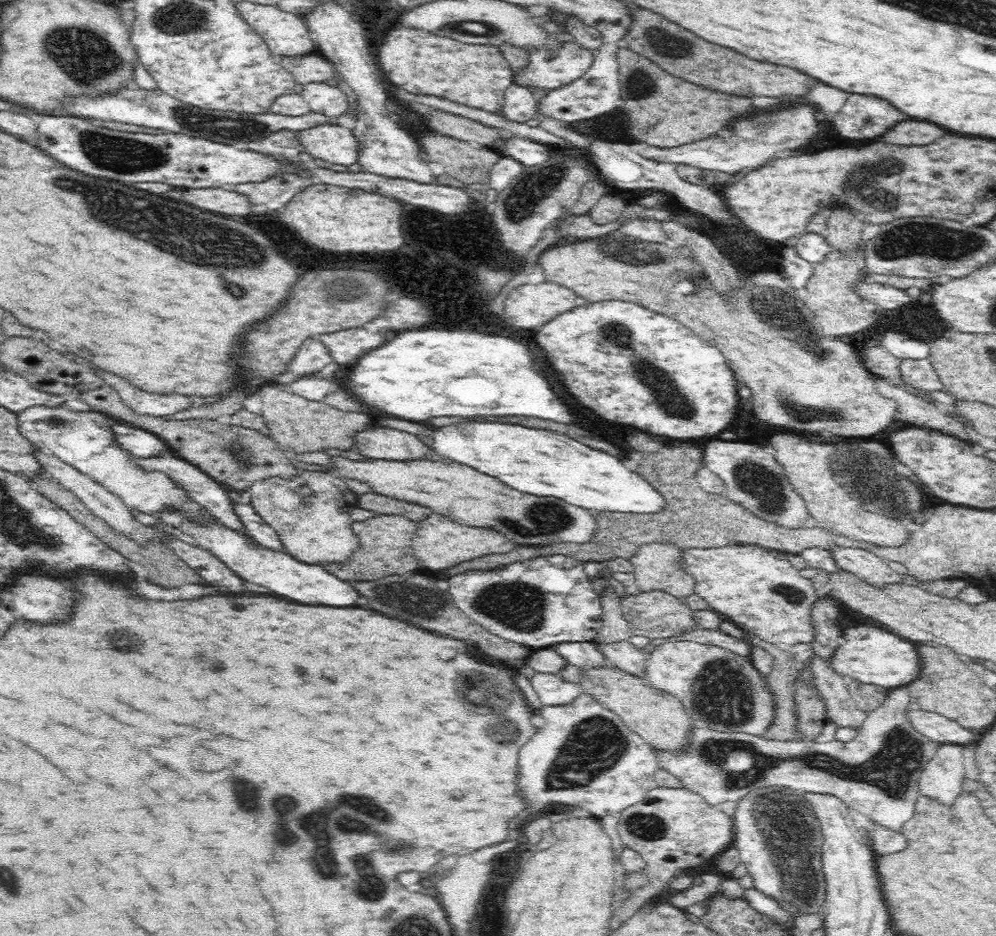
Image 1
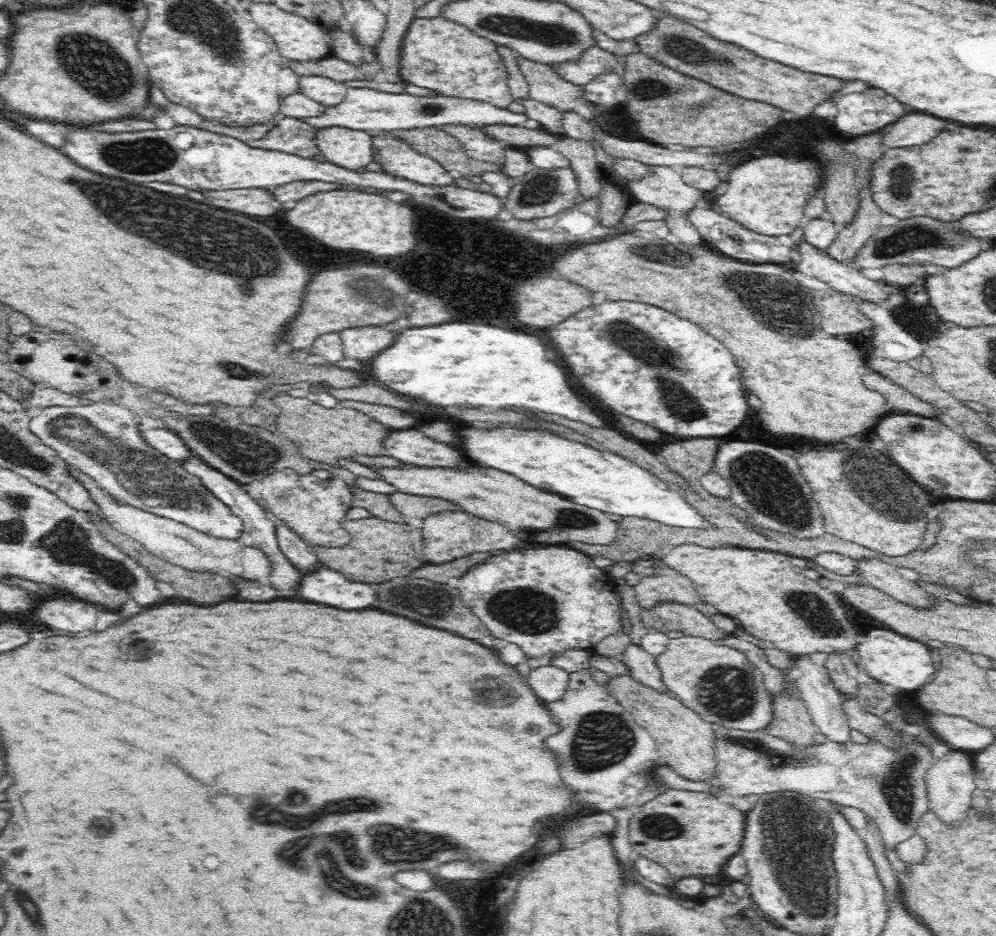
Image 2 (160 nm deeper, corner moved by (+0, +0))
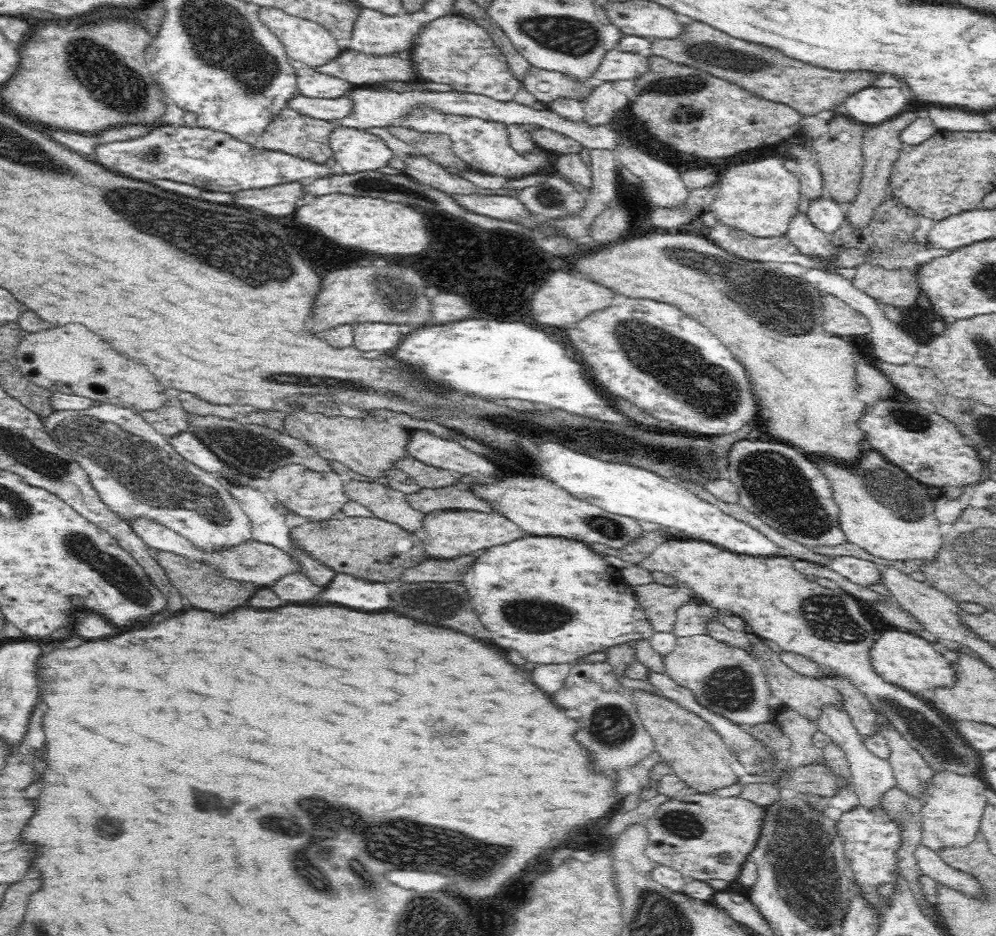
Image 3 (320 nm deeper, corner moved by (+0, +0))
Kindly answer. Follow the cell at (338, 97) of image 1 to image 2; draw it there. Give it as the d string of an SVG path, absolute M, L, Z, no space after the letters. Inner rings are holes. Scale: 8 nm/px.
M300 76L299 93L326 107L338 106L347 92L347 86L320 76Z

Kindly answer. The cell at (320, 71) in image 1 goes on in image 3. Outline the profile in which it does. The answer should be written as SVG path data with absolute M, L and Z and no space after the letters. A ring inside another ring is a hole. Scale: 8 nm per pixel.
M352 49L314 68L316 72L328 74L344 80L352 86L376 86L388 82L415 82L414 69L410 60L402 60L394 55L366 55Z

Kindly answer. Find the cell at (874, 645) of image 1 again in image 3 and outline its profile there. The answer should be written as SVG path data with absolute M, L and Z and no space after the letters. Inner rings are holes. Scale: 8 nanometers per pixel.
M898 628L880 632L877 638L869 648L869 662L876 675L884 682L895 684L911 693L918 693L938 685L953 685L956 680L951 663L933 649L930 641Z

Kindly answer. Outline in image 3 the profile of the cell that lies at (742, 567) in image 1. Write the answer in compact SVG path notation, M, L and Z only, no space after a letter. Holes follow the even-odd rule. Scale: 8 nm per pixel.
M690 538L669 539L659 541L658 547L638 562L638 566L650 572L669 574L676 582L685 584L696 593L697 601L716 610L730 610L730 614L740 617L745 622L746 632L756 639L766 639L776 642L780 650L805 656L814 661L818 666L828 670L830 674L850 679L858 690L862 691L873 708L880 708L886 713L886 718L896 730L914 747L928 763L933 771L948 770L970 775L980 773L980 752L970 748L955 732L950 730L937 711L926 700L919 698L915 693L884 682L876 675L869 662L869 648L872 640L880 636L874 630L872 623L864 616L859 607L858 600L846 591L837 587L828 589L806 580L804 574L794 570L794 559L788 560L785 556L752 556L736 554L721 549L716 545Z

